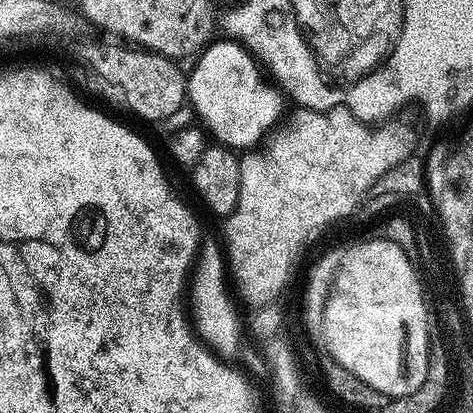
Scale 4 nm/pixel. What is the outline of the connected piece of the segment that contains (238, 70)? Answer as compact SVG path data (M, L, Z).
M227 37L218 39L199 52L192 72L187 72L186 99L195 118L217 144L233 149L252 149L281 122L285 100L268 79L269 84L264 80L266 75L261 64L242 42Z

